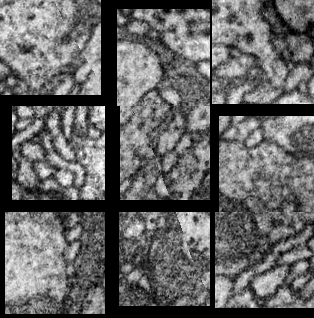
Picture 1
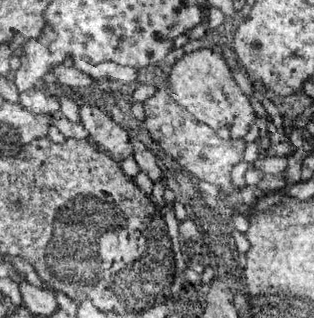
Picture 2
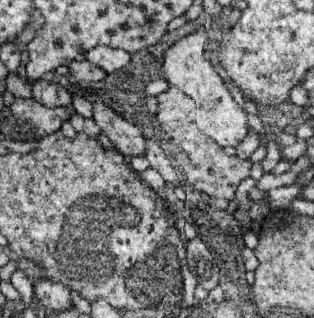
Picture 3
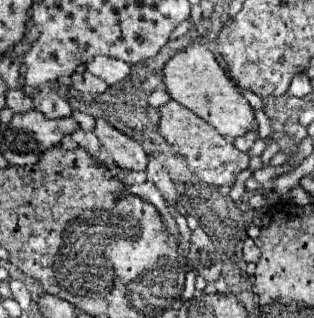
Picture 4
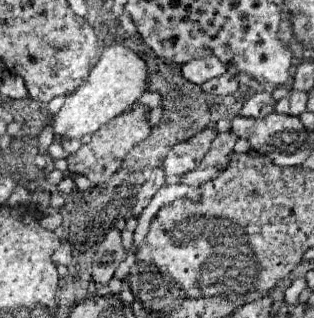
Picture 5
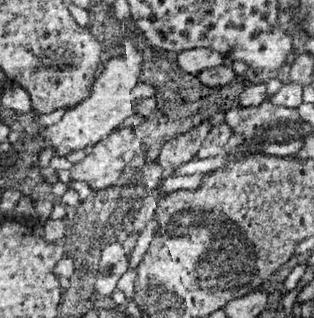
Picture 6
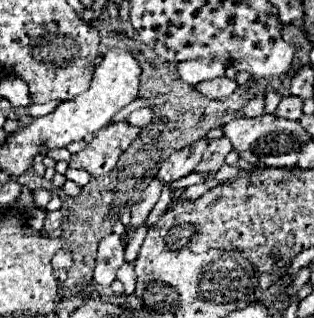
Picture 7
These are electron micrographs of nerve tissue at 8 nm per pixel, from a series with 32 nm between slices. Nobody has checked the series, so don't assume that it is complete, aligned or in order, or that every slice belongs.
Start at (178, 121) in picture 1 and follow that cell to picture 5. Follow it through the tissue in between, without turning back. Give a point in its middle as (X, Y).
(157, 180)

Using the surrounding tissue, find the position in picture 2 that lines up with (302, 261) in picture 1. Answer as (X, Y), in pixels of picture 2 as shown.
(2, 277)

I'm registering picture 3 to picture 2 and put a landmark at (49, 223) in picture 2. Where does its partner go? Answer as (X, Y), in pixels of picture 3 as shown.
(59, 217)

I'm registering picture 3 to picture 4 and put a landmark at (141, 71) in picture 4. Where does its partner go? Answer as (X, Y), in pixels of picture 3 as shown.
(142, 60)

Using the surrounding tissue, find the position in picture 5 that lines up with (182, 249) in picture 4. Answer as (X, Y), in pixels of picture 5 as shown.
(131, 249)

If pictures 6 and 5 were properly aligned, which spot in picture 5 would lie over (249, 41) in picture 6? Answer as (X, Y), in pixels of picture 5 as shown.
(251, 51)

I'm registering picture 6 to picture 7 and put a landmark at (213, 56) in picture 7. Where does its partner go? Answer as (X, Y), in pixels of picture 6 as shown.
(211, 46)

